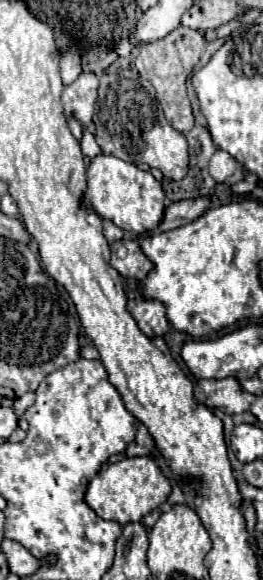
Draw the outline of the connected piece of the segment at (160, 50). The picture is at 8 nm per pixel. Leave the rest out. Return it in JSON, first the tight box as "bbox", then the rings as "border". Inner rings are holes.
{"bbox":[135,28,205,132],"border":[[[177,28],[175,32],[167,34],[165,38],[141,46],[141,52],[135,60],[135,66],[141,74],[141,78],[145,78],[153,84],[153,88],[157,92],[157,100],[165,112],[165,118],[177,132],[187,132],[193,128],[193,114],[191,114],[191,104],[187,98],[185,82],[187,82],[189,74],[193,72],[195,64],[199,62],[203,44],[205,44],[203,34],[189,30],[189,28]]]}

